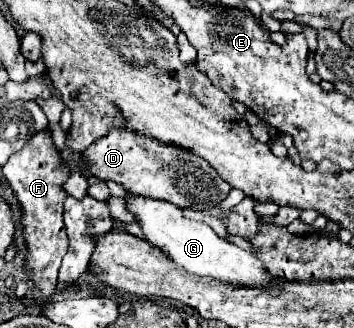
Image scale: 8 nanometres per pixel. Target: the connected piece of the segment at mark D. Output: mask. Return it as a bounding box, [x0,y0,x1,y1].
[82,127,230,211]

